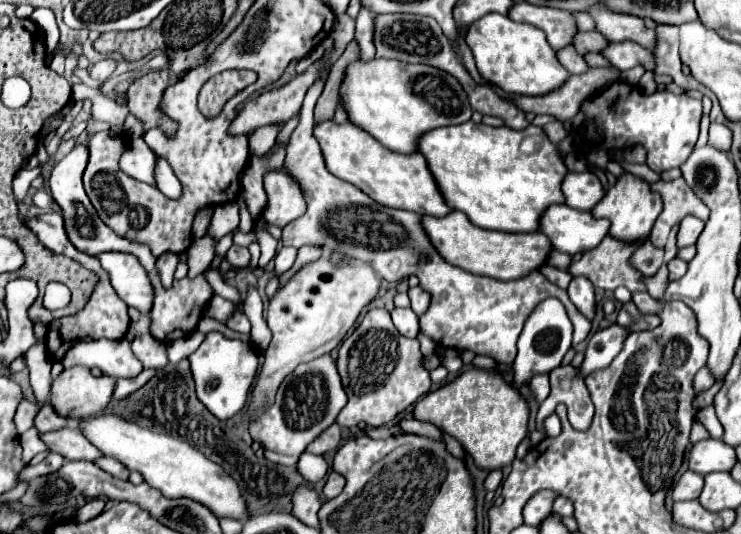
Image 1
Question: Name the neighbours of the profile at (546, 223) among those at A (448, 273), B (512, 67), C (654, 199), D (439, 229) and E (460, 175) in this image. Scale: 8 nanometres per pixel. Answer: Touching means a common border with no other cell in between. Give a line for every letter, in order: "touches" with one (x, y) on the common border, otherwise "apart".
A: apart
B: apart
C: touches (603, 217)
D: touches (547, 238)
E: touches (546, 210)

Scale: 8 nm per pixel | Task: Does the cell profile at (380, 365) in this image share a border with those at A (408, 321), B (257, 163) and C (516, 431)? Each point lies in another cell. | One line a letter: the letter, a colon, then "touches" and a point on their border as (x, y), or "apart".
A: touches (398, 330)
B: apart
C: touches (421, 397)

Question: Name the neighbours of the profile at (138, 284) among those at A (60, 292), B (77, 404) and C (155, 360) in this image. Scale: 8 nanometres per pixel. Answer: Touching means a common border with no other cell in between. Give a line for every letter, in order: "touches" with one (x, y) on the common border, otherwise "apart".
A: apart
B: apart
C: touches (138, 335)

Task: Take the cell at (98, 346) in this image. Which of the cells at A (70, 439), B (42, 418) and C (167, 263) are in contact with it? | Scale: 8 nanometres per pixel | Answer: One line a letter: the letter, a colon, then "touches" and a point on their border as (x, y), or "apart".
A: apart
B: apart
C: apart

